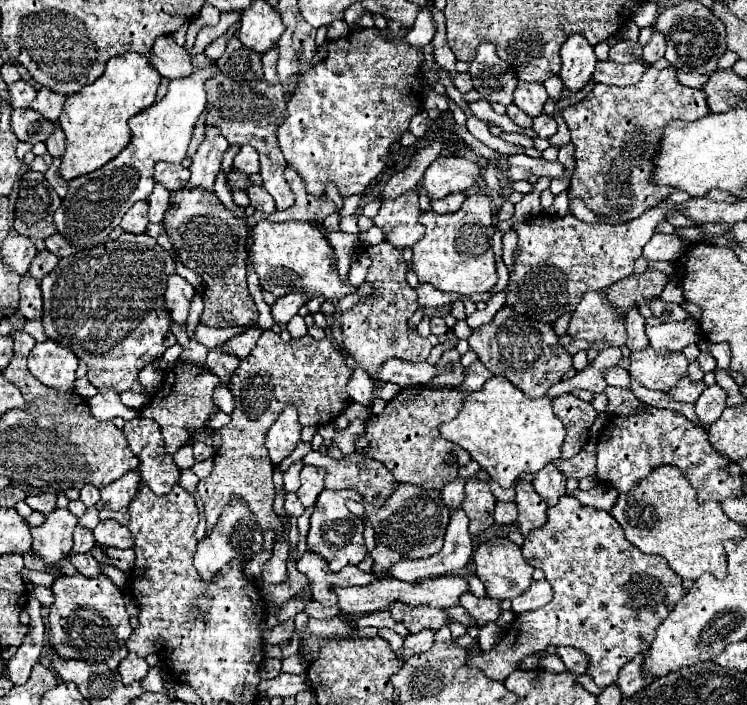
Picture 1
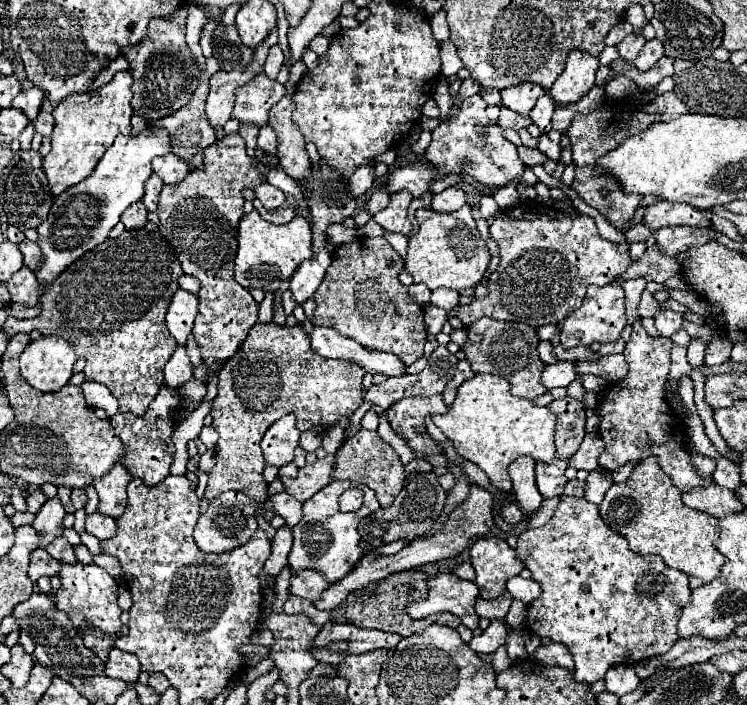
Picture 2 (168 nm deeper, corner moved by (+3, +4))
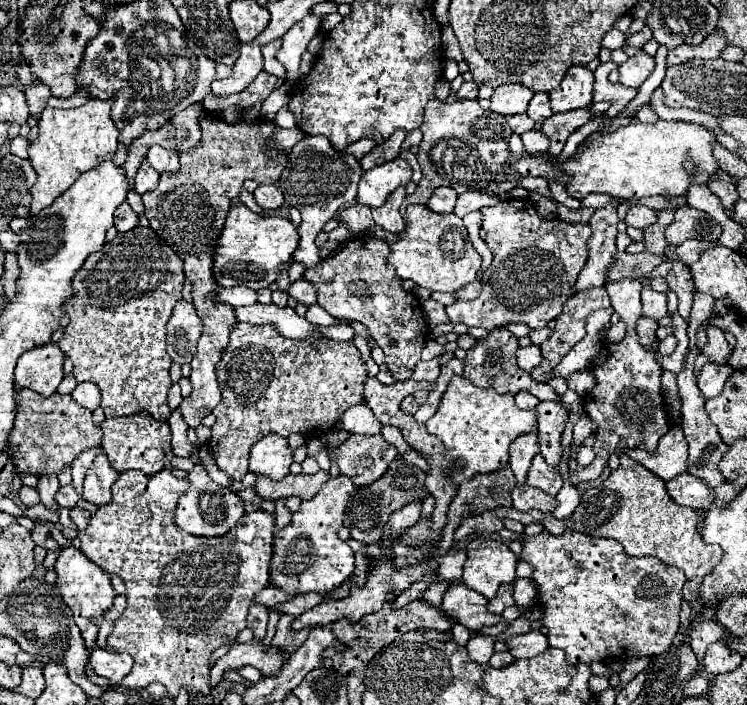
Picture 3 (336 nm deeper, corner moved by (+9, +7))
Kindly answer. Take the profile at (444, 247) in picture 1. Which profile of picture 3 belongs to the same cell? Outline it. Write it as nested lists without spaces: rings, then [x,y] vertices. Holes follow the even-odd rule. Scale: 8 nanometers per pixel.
[[[407,205],[407,219],[409,225],[401,233],[401,239],[391,245],[391,255],[387,261],[395,267],[395,273],[401,279],[411,279],[419,287],[443,293],[453,293],[475,281],[481,267],[481,255],[467,239],[461,217],[455,213],[435,213],[425,205]]]

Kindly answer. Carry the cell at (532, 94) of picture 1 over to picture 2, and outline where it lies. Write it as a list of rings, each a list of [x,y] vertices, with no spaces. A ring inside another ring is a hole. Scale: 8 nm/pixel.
[[[523,82],[511,88],[501,90],[501,100],[503,106],[517,112],[517,114],[529,114],[535,106],[535,102],[545,94],[545,90],[539,84]]]

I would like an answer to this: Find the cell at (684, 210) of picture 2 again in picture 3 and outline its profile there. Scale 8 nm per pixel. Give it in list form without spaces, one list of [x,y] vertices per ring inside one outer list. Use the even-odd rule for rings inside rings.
[[[633,205],[627,215],[625,215],[625,223],[629,227],[637,227],[637,229],[645,229],[649,225],[653,225],[657,221],[657,211],[645,205]]]

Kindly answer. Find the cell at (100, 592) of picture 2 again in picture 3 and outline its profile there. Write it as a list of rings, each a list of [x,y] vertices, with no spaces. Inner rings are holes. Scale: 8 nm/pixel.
[[[75,547],[61,549],[57,563],[55,563],[55,573],[57,573],[57,589],[63,597],[63,601],[73,611],[75,623],[81,629],[81,635],[85,639],[85,647],[91,651],[95,647],[99,625],[101,625],[105,613],[111,609],[113,599],[115,599],[115,591],[111,587],[111,577],[107,575],[107,571],[103,571],[99,565],[95,565],[91,559],[87,559]]]

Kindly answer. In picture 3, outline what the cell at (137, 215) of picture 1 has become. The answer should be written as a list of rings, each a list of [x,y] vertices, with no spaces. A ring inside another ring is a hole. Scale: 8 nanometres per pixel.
[[[127,201],[121,203],[119,209],[115,211],[115,227],[117,227],[117,231],[129,231],[129,229],[133,229],[137,225],[139,225],[137,213],[129,207]]]

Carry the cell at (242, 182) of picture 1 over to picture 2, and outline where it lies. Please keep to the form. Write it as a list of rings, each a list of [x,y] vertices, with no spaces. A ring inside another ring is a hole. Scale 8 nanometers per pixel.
[[[231,132],[231,134],[225,134],[221,140],[217,140],[215,144],[211,144],[209,148],[205,148],[203,168],[191,170],[185,176],[185,180],[181,180],[179,184],[163,186],[161,196],[159,196],[159,206],[157,206],[159,232],[175,248],[179,260],[181,260],[183,272],[189,274],[189,276],[195,276],[201,282],[201,290],[197,292],[199,314],[195,318],[193,336],[195,336],[197,346],[201,348],[203,364],[207,366],[205,384],[211,380],[215,370],[219,366],[223,366],[225,360],[231,358],[239,350],[239,346],[245,340],[249,328],[257,322],[259,304],[251,298],[249,290],[245,290],[243,286],[239,286],[233,280],[233,258],[235,258],[235,252],[237,252],[237,226],[239,226],[239,220],[243,216],[243,202],[245,202],[241,190],[255,188],[261,182],[263,182],[263,176],[257,170],[255,158],[247,154],[243,138],[237,132]]]

